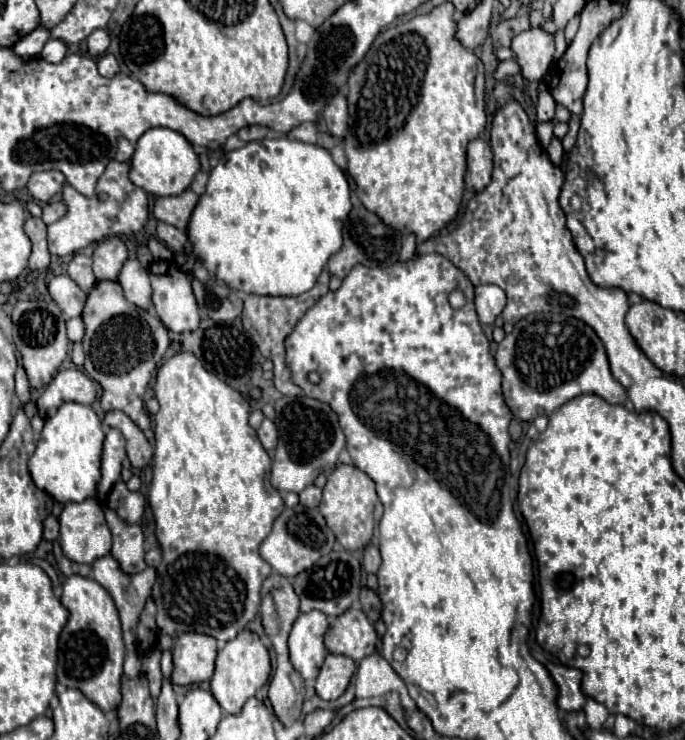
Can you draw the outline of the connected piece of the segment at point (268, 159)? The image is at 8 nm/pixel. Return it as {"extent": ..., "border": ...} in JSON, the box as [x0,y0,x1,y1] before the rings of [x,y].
{"extent":[176,137,352,295],"border":[[[288,137],[250,141],[220,159],[206,187],[208,191],[200,197],[188,225],[194,251],[192,255],[176,257],[184,271],[192,269],[194,257],[202,257],[204,265],[236,291],[254,295],[302,295],[314,287],[328,259],[342,247],[342,225],[352,209],[350,185],[324,147]]]}

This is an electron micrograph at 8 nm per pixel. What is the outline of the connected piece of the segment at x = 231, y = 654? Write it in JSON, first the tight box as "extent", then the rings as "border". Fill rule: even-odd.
{"extent":[210,629,270,713],"border":[[[242,629],[236,639],[228,641],[216,657],[216,671],[210,679],[212,683],[212,695],[216,697],[216,701],[220,703],[220,707],[226,713],[238,713],[242,709],[242,705],[246,703],[246,699],[254,697],[254,693],[268,681],[270,677],[270,653],[268,649],[262,645],[258,633],[250,631],[250,629]]]}

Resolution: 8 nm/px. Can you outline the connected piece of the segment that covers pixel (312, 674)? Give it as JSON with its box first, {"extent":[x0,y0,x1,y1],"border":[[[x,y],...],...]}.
{"extent":[290,611,328,679],"border":[[[310,611],[300,613],[290,631],[290,663],[304,679],[316,679],[324,657],[328,655],[324,647],[326,629],[326,615],[322,615],[322,611]]]}

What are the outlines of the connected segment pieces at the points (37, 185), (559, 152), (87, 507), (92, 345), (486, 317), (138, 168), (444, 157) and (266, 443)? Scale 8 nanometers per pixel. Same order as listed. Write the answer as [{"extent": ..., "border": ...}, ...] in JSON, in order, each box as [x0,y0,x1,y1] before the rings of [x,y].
[{"extent":[28,171,66,203],"border":[[[60,171],[34,173],[28,181],[28,193],[40,203],[48,203],[56,193],[62,191],[64,183],[66,183],[66,177]]]},{"extent":[546,137,564,167],"border":[[[554,137],[552,139],[552,143],[550,143],[550,147],[546,149],[548,151],[548,157],[550,157],[550,161],[556,165],[556,167],[560,167],[562,165],[562,157],[564,157],[564,149],[562,149],[562,143]]]},{"extent":[60,497,112,563],"border":[[[88,497],[80,503],[66,503],[60,513],[60,545],[64,555],[76,563],[92,563],[102,555],[108,555],[112,549],[110,529],[104,521],[102,505],[96,497]]]},{"extent":[82,281,170,431],"border":[[[98,281],[88,293],[82,321],[86,325],[84,335],[84,369],[88,377],[100,383],[102,397],[100,405],[104,411],[120,409],[124,411],[142,431],[150,427],[148,413],[142,405],[142,395],[156,369],[156,363],[166,353],[170,339],[164,323],[154,315],[154,311],[144,311],[128,303],[122,295],[122,287],[116,281]]]},{"extent":[476,285,506,325],"border":[[[494,285],[476,287],[476,313],[482,323],[492,325],[506,305],[506,293]]]},{"extent":[130,127,200,197],"border":[[[154,127],[138,139],[130,167],[132,167],[130,179],[134,185],[142,187],[146,193],[162,197],[162,195],[180,195],[182,191],[186,191],[192,185],[196,173],[200,171],[200,161],[184,135],[172,129]]]},{"extent":[344,3,486,243],"border":[[[444,3],[444,5],[436,7],[432,13],[428,13],[428,15],[418,15],[418,17],[410,19],[408,23],[400,23],[396,27],[388,27],[386,31],[382,31],[376,37],[376,41],[368,49],[366,57],[356,67],[352,67],[350,77],[348,77],[348,111],[350,111],[348,129],[350,129],[350,137],[352,139],[348,139],[348,133],[346,133],[346,137],[344,137],[344,153],[348,157],[348,173],[352,175],[352,179],[358,185],[356,187],[356,195],[362,201],[362,205],[368,211],[376,213],[388,227],[398,229],[402,235],[416,235],[418,243],[424,243],[426,239],[430,239],[434,233],[438,233],[450,221],[456,219],[458,209],[462,205],[462,195],[464,195],[466,147],[468,147],[468,143],[472,139],[482,135],[484,129],[486,129],[485,88],[474,88],[474,81],[476,81],[477,75],[484,74],[484,66],[472,51],[468,51],[466,47],[462,47],[454,39],[456,23],[452,21],[452,13],[454,13],[454,7],[450,3]]]},{"extent":[258,419,278,451],"border":[[[270,419],[262,421],[262,425],[258,429],[258,437],[260,437],[262,447],[266,451],[272,451],[276,447],[276,443],[278,443],[278,431],[276,431],[276,427],[274,427],[274,423]]]}]

